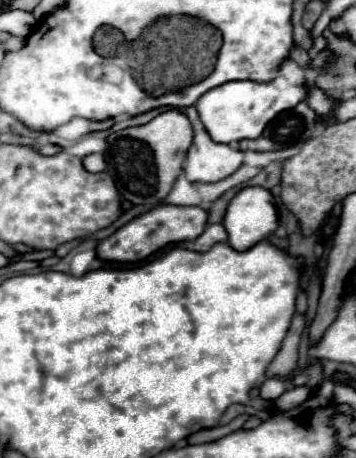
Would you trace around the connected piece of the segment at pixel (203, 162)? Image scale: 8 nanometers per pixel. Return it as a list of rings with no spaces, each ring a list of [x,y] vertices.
[[[205,129],[195,133],[193,145],[187,151],[185,161],[185,177],[189,181],[215,183],[231,173],[235,173],[243,165],[243,151],[233,149],[231,145],[213,143]]]

